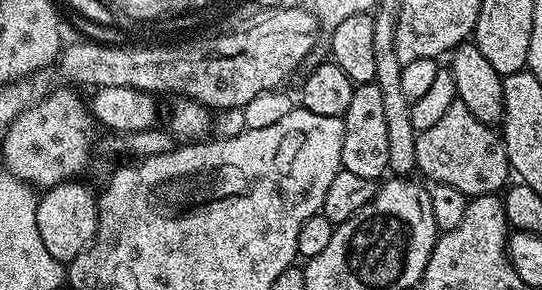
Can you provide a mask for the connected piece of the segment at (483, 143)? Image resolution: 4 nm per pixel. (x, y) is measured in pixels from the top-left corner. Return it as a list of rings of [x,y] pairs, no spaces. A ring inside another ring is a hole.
[[[459,101],[454,102],[448,112],[444,112],[437,124],[419,133],[416,140],[416,167],[431,178],[431,183],[452,184],[452,188],[460,188],[460,192],[467,196],[498,194],[507,185],[506,177],[512,174],[501,133],[495,127],[485,126],[476,120],[476,116],[468,112],[468,107]]]

